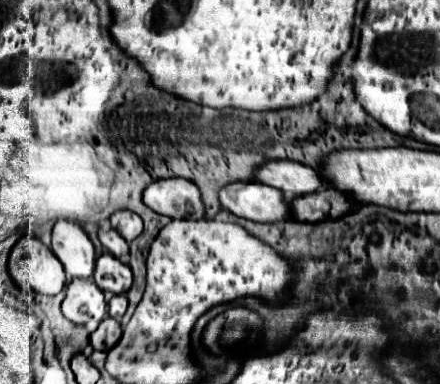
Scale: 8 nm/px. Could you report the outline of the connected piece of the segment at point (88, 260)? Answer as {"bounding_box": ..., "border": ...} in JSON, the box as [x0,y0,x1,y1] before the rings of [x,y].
{"bounding_box":[52,220,96,278],"border":[[[68,220],[56,222],[52,232],[52,252],[62,262],[68,278],[92,276],[94,262],[96,262],[94,244],[78,224]]]}

